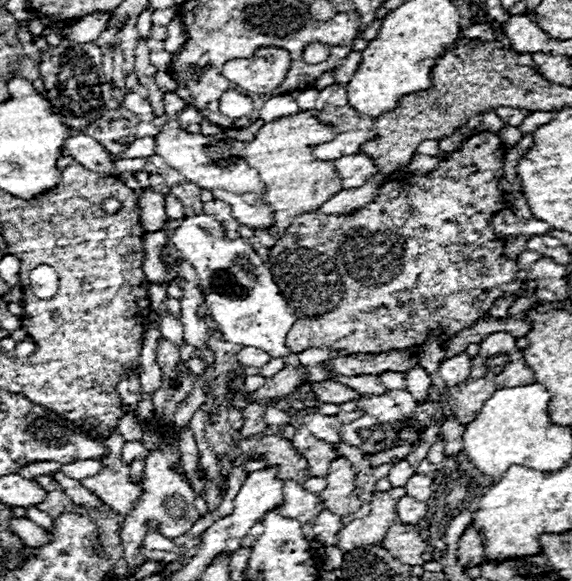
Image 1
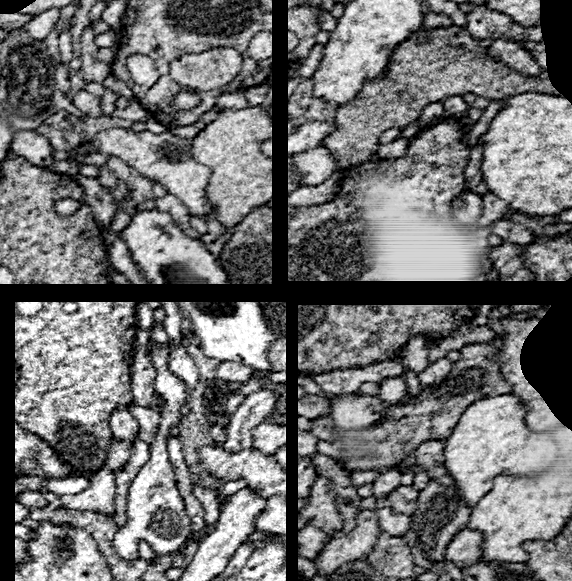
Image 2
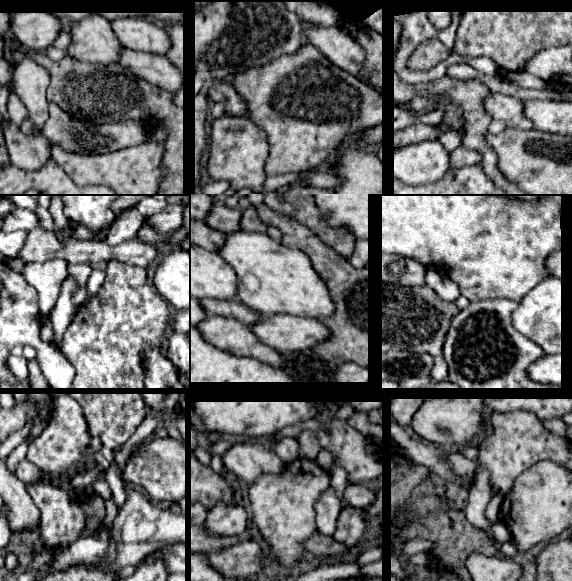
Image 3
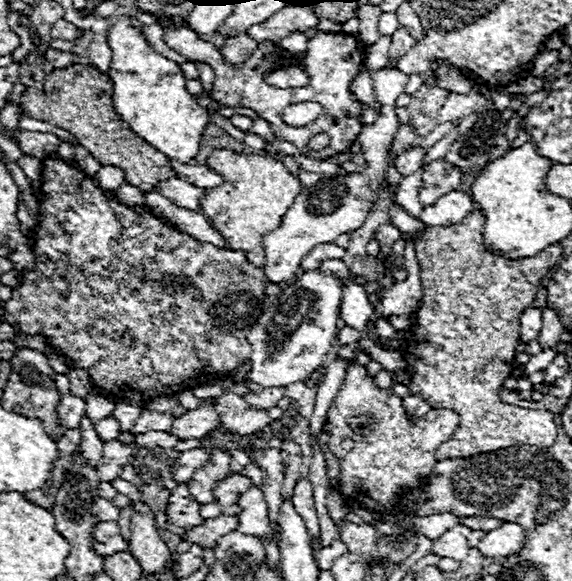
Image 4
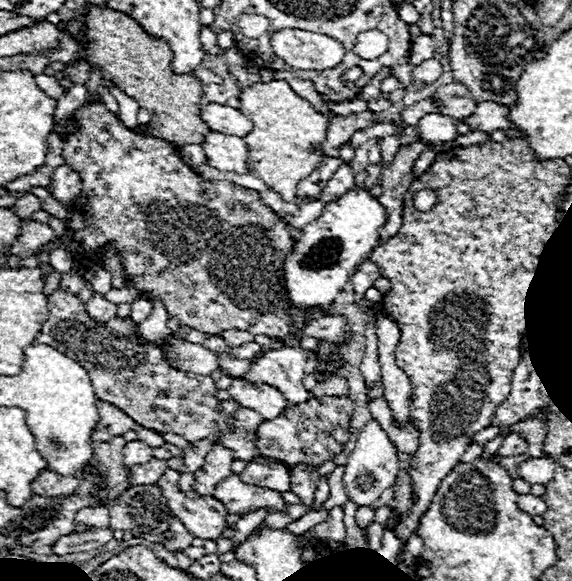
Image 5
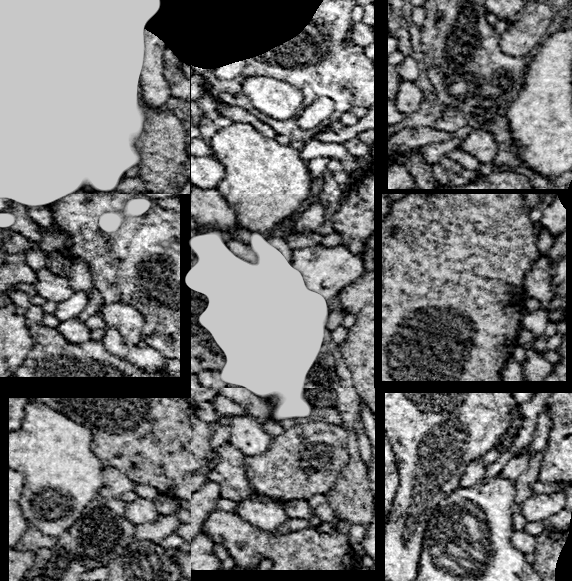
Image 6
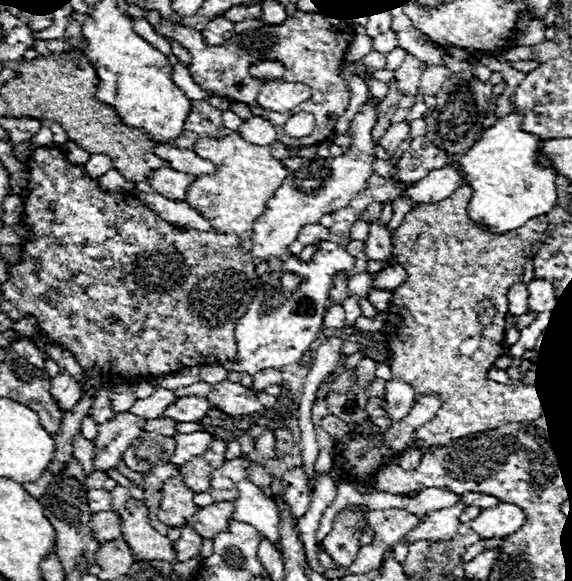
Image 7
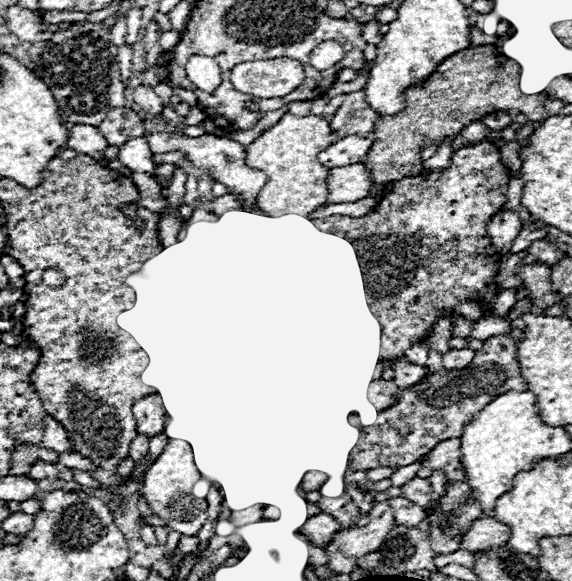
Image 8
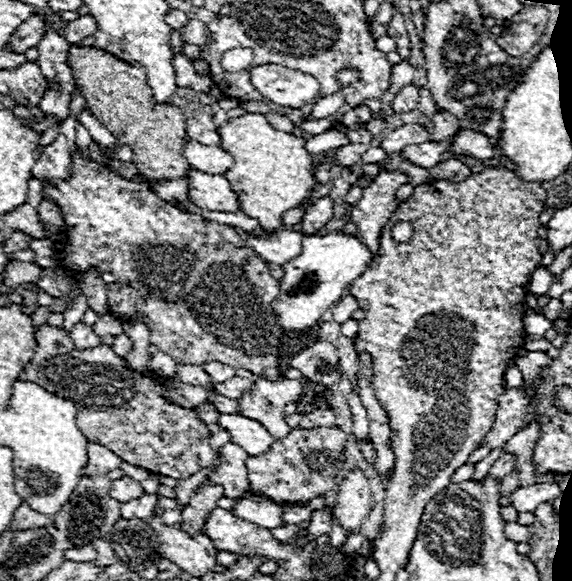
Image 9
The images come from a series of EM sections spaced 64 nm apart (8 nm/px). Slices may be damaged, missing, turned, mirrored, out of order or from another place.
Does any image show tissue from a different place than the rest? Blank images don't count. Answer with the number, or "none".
3

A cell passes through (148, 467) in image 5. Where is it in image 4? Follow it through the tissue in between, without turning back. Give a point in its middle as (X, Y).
(107, 541)

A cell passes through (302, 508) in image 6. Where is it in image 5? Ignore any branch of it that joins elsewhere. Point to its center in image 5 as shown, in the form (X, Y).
(304, 479)

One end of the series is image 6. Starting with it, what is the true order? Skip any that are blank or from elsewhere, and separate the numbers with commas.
6, 9, 5, 8, 2, 1, 7, 4

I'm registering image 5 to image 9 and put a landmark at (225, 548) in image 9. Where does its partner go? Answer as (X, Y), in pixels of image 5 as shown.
(240, 514)

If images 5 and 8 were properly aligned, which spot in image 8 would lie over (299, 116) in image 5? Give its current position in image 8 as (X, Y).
(269, 146)

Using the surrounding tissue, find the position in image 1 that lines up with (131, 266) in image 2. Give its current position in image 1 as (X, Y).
(176, 267)

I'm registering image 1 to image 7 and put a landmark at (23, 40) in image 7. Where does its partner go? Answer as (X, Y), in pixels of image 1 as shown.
(516, 29)

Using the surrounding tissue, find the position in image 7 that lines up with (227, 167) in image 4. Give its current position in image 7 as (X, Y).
(208, 153)

